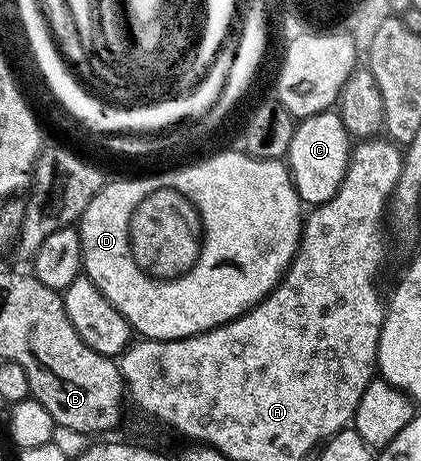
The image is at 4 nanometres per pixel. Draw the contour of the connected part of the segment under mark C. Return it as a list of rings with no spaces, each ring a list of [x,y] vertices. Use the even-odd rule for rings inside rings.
[[[336,110],[320,111],[294,126],[287,166],[302,204],[326,203],[331,201],[331,197],[335,197],[347,173],[350,150],[351,136]]]

